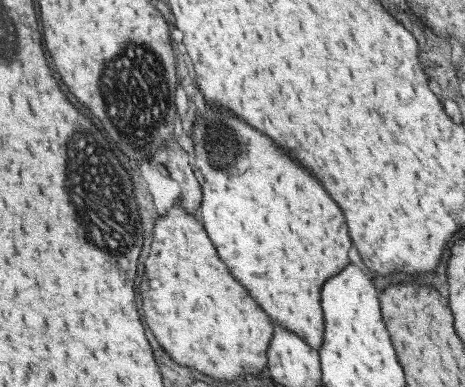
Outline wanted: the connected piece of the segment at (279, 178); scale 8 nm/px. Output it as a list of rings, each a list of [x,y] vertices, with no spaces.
[[[206,108],[206,114],[194,122],[196,160],[193,173],[203,192],[196,216],[226,268],[248,290],[249,295],[258,300],[274,325],[289,328],[312,348],[319,350],[325,329],[321,307],[322,285],[330,280],[330,276],[342,272],[350,262],[348,250],[352,244],[344,214],[320,182],[308,170],[292,162],[268,136],[250,128],[243,120],[240,122],[226,110]]]

